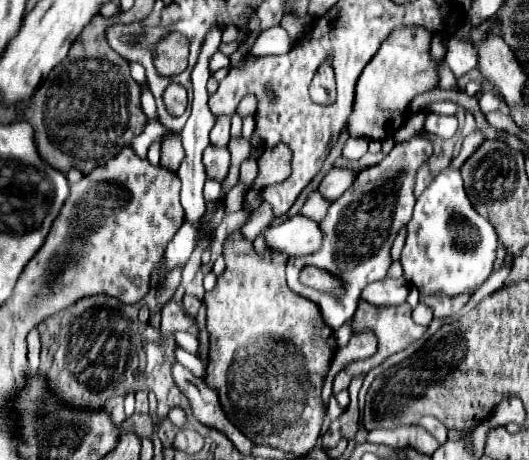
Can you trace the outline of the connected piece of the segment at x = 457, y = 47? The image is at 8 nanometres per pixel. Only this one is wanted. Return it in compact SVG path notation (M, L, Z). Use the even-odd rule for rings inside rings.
M451 37L447 41L447 55L445 55L445 63L453 69L453 73L457 77L461 77L465 71L465 67L461 67L465 63L469 63L469 67L475 67L477 65L477 49L469 43L465 43L461 37ZM459 65L459 67L457 67Z

